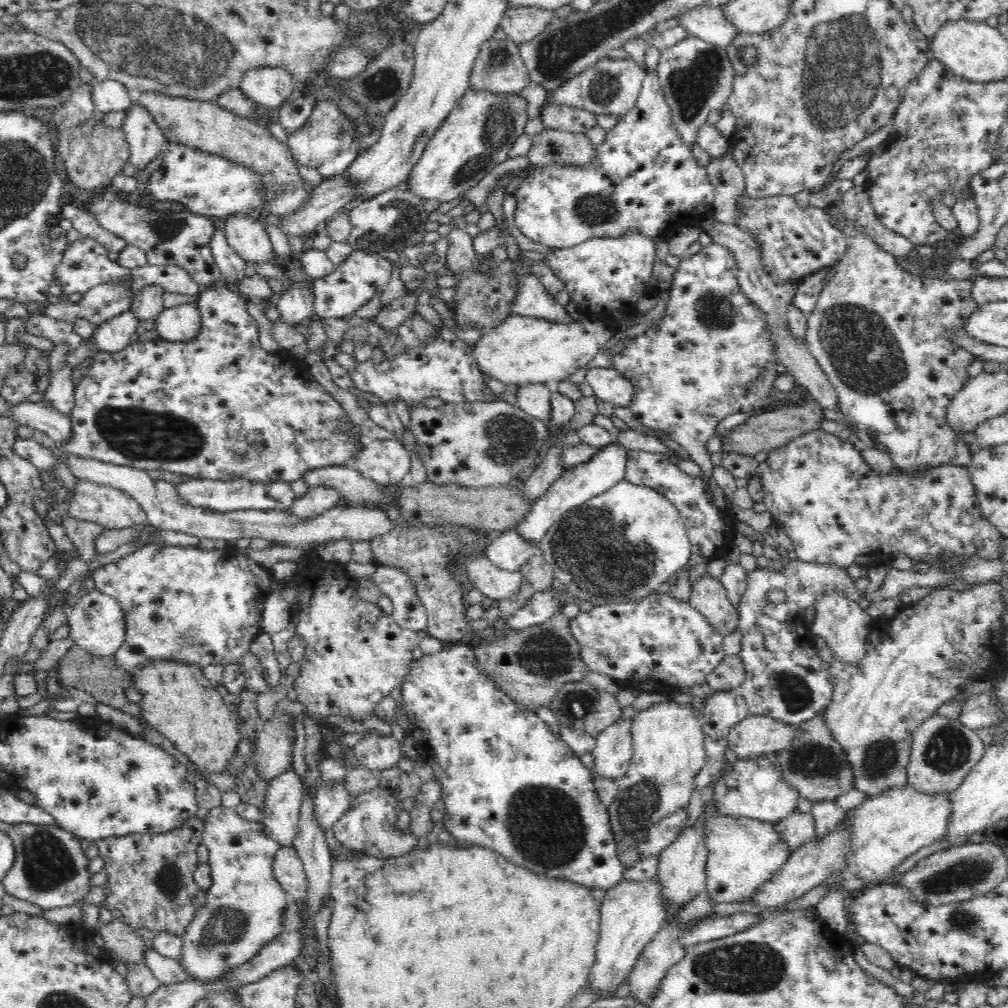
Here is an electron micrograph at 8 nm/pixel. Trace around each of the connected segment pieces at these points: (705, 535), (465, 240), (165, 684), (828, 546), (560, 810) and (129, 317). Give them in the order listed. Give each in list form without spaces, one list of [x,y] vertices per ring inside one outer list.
[[[628,449],[625,479],[632,484],[655,488],[660,494],[663,494],[680,511],[682,520],[686,525],[687,535],[691,542],[690,560],[684,568],[680,568],[676,574],[666,578],[666,584],[674,587],[680,578],[680,574],[684,574],[688,568],[726,557],[726,548],[730,548],[731,544],[734,544],[734,535],[736,531],[740,530],[741,524],[732,510],[720,510],[714,504],[712,490],[702,475],[692,476],[692,474],[682,472],[680,466],[676,466],[674,461],[670,461],[670,456],[664,452]]]
[[[456,227],[450,231],[447,236],[448,250],[447,250],[447,266],[450,272],[460,271],[461,269],[480,268],[480,272],[490,272],[488,266],[480,264],[478,254],[474,250],[473,238],[470,234],[466,234],[462,227]]]
[[[150,659],[131,672],[132,685],[140,692],[141,702],[139,716],[160,735],[170,740],[172,744],[185,754],[189,760],[207,772],[224,772],[228,760],[236,750],[242,737],[234,713],[223,702],[222,696],[203,673],[203,668],[176,659]]]
[[[816,429],[807,431],[802,436],[793,438],[790,442],[784,443],[779,447],[773,448],[764,462],[759,464],[755,472],[758,482],[762,484],[764,489],[763,502],[767,506],[767,511],[772,514],[774,522],[778,522],[779,527],[787,533],[791,538],[794,546],[794,552],[798,555],[798,559],[803,562],[815,563],[820,565],[832,565],[840,569],[845,569],[857,564],[858,566],[875,566],[877,564],[888,565],[892,556],[896,552],[906,554],[914,562],[933,562],[936,559],[945,557],[950,559],[953,557],[962,558],[978,556],[979,558],[988,558],[996,560],[1001,558],[998,543],[1001,541],[1001,532],[992,526],[980,512],[977,507],[975,492],[973,491],[972,483],[965,466],[944,464],[940,468],[934,468],[930,472],[924,472],[920,476],[911,476],[902,474],[899,470],[892,470],[890,474],[876,474],[863,459],[862,453],[854,448],[849,442],[826,432],[824,429]]]
[[[469,641],[465,645],[443,646],[440,652],[412,659],[401,689],[402,705],[409,721],[406,733],[414,736],[418,744],[416,747],[422,752],[422,758],[431,770],[434,770],[433,780],[440,785],[439,798],[445,804],[444,828],[452,837],[453,845],[460,848],[482,847],[493,850],[498,852],[502,858],[506,858],[508,862],[522,866],[530,872],[538,872],[548,878],[564,880],[590,890],[593,888],[607,889],[612,885],[617,885],[623,879],[624,863],[618,856],[618,843],[616,843],[615,833],[610,822],[608,806],[599,802],[590,770],[584,766],[578,755],[564,742],[564,739],[550,730],[542,718],[539,718],[535,712],[528,712],[516,705],[503,690],[496,686],[496,682],[492,680],[488,671],[480,667],[473,642]]]
[[[126,310],[110,318],[108,322],[102,322],[93,334],[93,340],[100,351],[106,353],[121,352],[130,344],[130,336],[135,333],[135,314],[131,310]]]

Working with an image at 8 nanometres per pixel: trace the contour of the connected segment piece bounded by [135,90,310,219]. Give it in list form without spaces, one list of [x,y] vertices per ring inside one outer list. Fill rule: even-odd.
[[[142,91],[135,95],[140,105],[166,136],[167,144],[183,145],[208,152],[210,156],[226,157],[248,165],[264,175],[267,192],[271,192],[268,219],[284,218],[290,212],[296,212],[307,199],[310,190],[305,189],[302,178],[287,145],[278,142],[265,126],[251,118],[244,118],[222,108],[212,101],[189,100],[187,97],[169,96],[160,91]]]

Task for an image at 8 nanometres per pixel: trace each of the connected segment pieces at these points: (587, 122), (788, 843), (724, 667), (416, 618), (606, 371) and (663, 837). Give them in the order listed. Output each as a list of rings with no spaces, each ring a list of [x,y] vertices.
[[[547,102],[540,108],[540,118],[545,128],[555,128],[568,132],[586,134],[591,126],[596,125],[595,114],[566,104]]]
[[[794,811],[790,816],[786,816],[775,825],[776,832],[780,835],[780,840],[790,851],[802,848],[815,840],[815,822],[809,812]]]
[[[738,654],[726,655],[722,662],[707,676],[712,691],[738,690],[745,679],[745,668]]]
[[[378,565],[367,578],[374,586],[378,586],[381,595],[390,599],[394,608],[393,620],[398,627],[424,634],[428,629],[426,608],[417,600],[416,589],[404,572]]]
[[[592,367],[585,374],[585,382],[593,389],[599,400],[626,408],[636,396],[636,385],[616,367]]]
[[[686,808],[677,809],[674,814],[651,824],[644,840],[637,842],[637,856],[642,859],[658,856],[669,844],[676,841],[681,834],[682,826],[688,821]]]

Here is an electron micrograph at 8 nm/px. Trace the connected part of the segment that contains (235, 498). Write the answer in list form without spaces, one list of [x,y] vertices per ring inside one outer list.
[[[186,478],[184,482],[176,486],[178,493],[194,505],[217,510],[217,511],[234,511],[234,510],[286,510],[292,506],[297,498],[292,490],[292,483],[288,481],[270,481],[260,482],[248,479],[234,480],[212,480],[212,479],[192,479]]]

